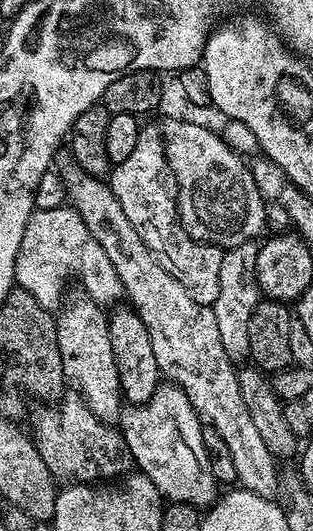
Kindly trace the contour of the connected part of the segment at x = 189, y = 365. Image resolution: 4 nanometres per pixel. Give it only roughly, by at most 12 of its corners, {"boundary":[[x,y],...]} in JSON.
{"boundary":[[63,170],[161,374],[222,435],[236,480],[277,495],[211,304],[134,231],[111,184]]}

